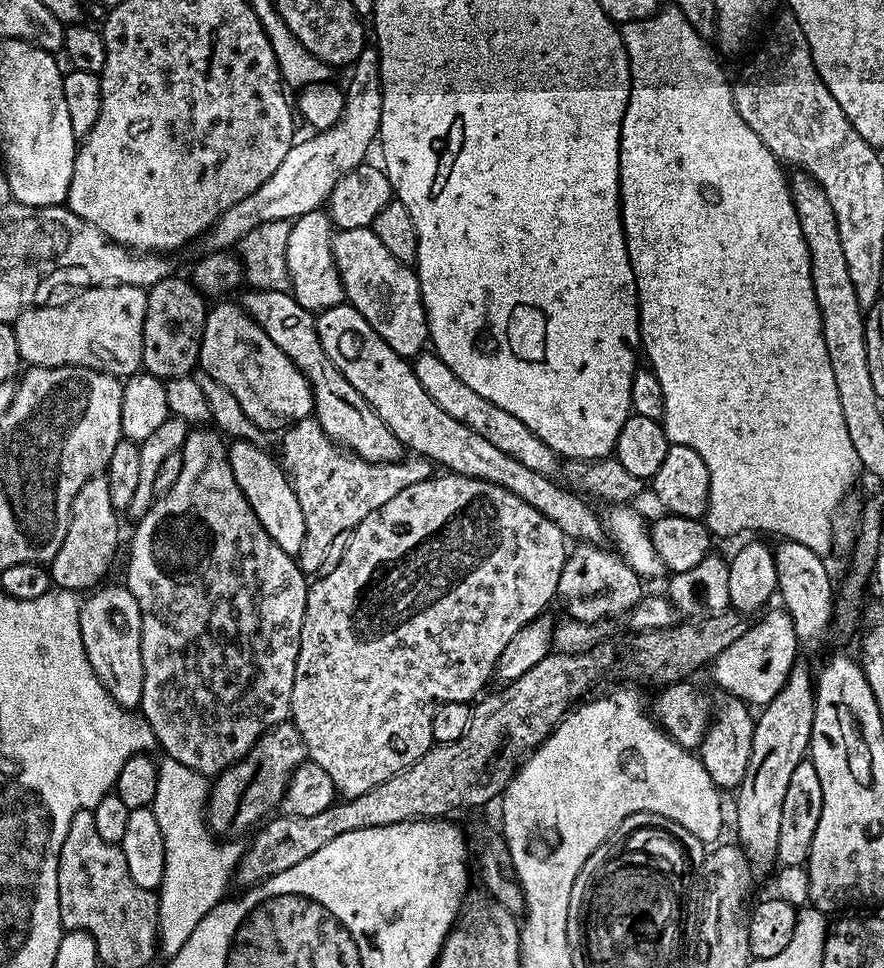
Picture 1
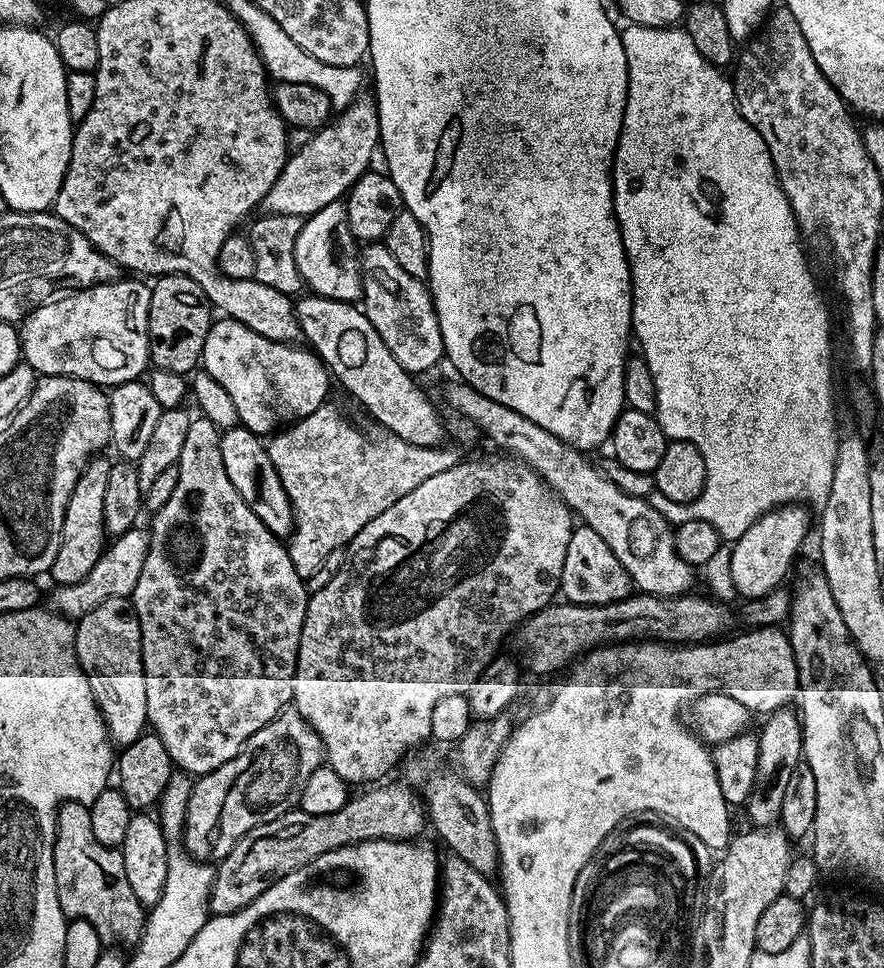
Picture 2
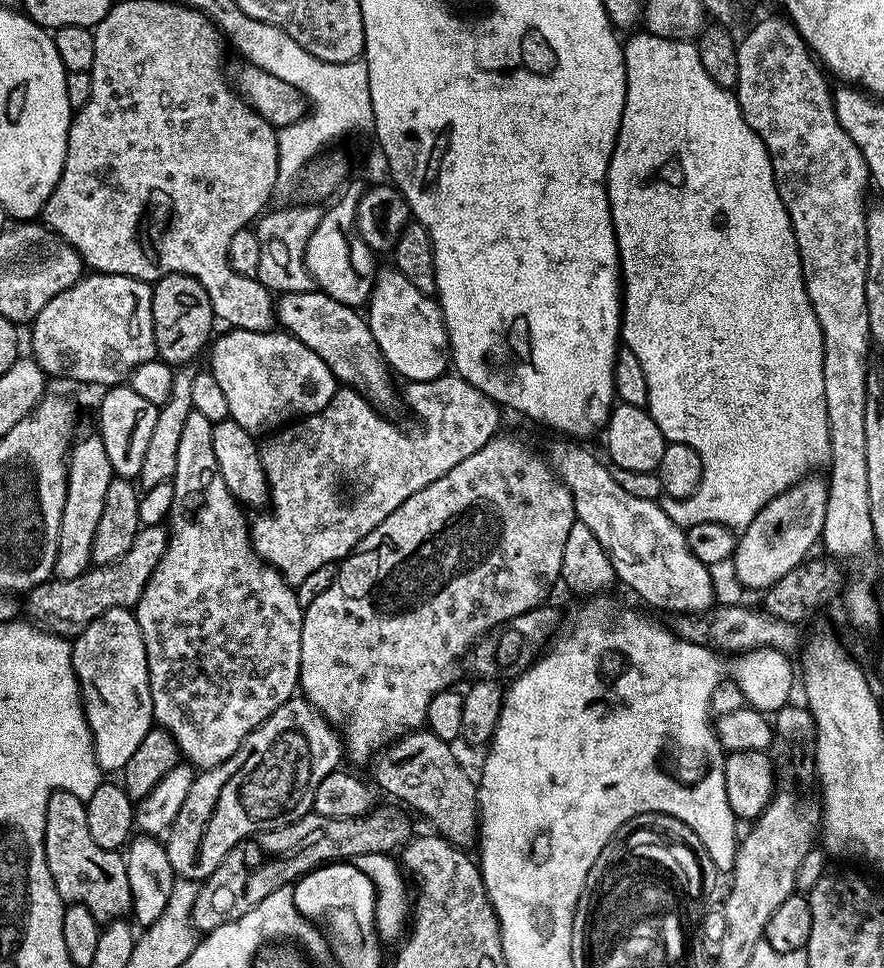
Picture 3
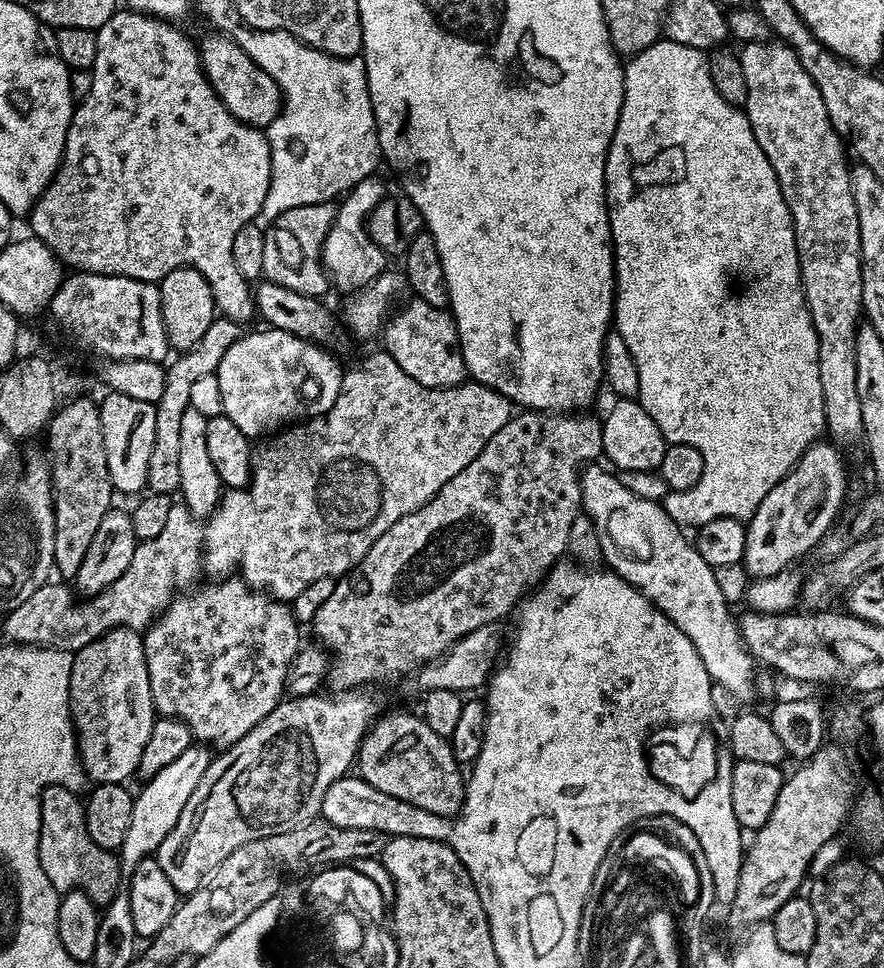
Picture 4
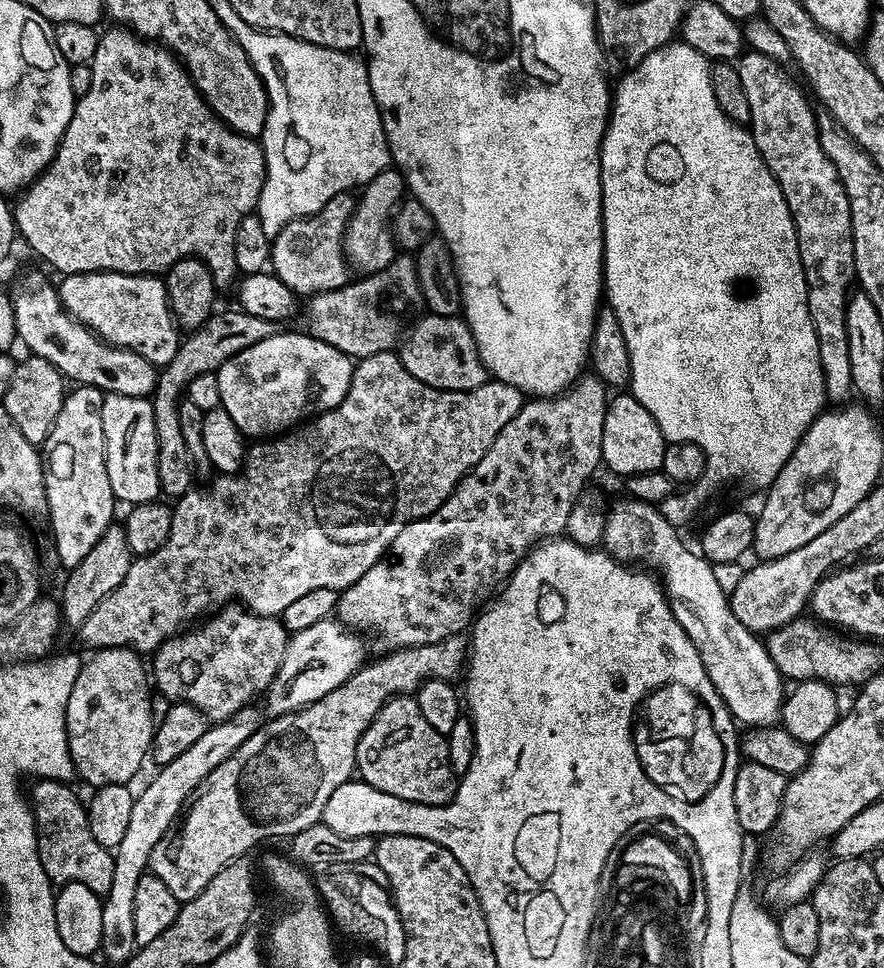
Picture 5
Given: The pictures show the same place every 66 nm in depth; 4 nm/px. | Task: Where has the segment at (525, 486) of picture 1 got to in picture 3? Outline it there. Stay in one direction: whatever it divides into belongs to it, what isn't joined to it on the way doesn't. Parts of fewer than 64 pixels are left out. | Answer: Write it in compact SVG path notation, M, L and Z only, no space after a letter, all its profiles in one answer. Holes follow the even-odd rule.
M319 290L285 292L276 300L276 319L283 331L298 342L310 346L310 350L314 350L314 354L318 354L318 358L322 358L322 362L326 362L326 366L330 366L330 370L336 375L337 381L341 385L361 392L372 403L373 408L389 410L388 408L395 406L396 400L398 404L398 388L392 385L393 373L384 361L378 342L374 342L374 334L370 330L367 319L357 309L346 306Z

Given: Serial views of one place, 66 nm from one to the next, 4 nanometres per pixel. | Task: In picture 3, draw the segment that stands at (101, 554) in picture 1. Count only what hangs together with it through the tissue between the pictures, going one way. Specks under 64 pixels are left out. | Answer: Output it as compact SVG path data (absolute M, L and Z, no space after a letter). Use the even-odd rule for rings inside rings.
M99 435L82 436L73 443L68 453L66 506L62 510L62 526L58 534L58 554L54 569L55 579L58 580L78 578L83 572L89 571L93 563L91 546L94 532L102 515L102 506L105 505L106 490L114 477L110 457L106 454L106 446L100 441Z

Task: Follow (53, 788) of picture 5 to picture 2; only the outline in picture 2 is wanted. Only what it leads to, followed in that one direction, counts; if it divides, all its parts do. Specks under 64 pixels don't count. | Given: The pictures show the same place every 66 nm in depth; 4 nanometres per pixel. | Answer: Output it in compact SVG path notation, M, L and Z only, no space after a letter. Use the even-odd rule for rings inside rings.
M61 804L56 814L54 874L58 902L69 920L85 920L98 930L104 946L135 946L140 942L146 923L146 909L134 898L126 879L124 854L120 848L107 848L94 838L87 804Z

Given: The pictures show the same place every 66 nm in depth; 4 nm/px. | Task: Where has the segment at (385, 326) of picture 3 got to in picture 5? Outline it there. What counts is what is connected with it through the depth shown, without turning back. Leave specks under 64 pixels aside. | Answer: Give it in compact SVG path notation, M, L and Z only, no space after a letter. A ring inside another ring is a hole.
M422 316L407 329L398 348L400 361L406 370L410 370L418 382L426 382L426 386L451 392L469 392L487 384L490 377L480 361L468 323L460 316Z

